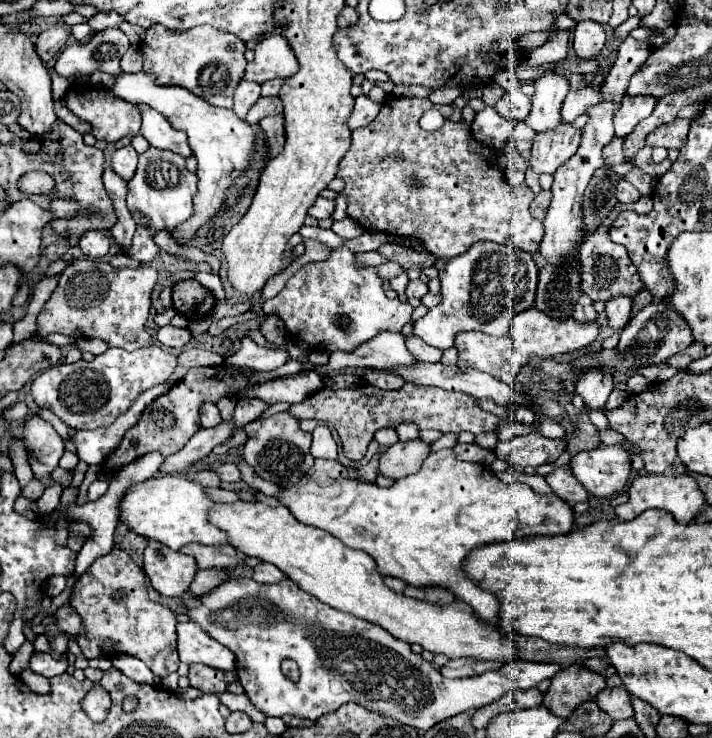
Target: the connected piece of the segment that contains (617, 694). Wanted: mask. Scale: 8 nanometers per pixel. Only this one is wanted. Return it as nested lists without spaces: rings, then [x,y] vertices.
[[[604,688],[604,690],[600,690],[600,694],[596,696],[596,704],[612,720],[622,720],[622,718],[632,718],[634,716],[630,696],[624,688]]]

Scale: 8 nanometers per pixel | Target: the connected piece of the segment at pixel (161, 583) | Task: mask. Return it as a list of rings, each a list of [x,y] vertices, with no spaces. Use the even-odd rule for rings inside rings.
[[[150,540],[144,550],[144,570],[154,590],[162,596],[182,596],[198,570],[192,556],[170,550],[168,546]]]

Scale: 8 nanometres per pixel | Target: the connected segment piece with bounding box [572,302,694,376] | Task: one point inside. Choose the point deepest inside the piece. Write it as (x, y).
(657, 332)

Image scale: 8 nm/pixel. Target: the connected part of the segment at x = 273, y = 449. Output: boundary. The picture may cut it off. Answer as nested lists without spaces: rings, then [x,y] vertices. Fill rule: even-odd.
[[[288,412],[272,414],[268,418],[250,422],[246,428],[248,440],[244,444],[244,460],[256,470],[256,474],[268,482],[274,482],[278,486],[294,484],[298,482],[304,474],[308,474],[310,466],[314,464],[314,458],[310,454],[310,442],[312,434],[300,430],[298,418],[294,418]]]

